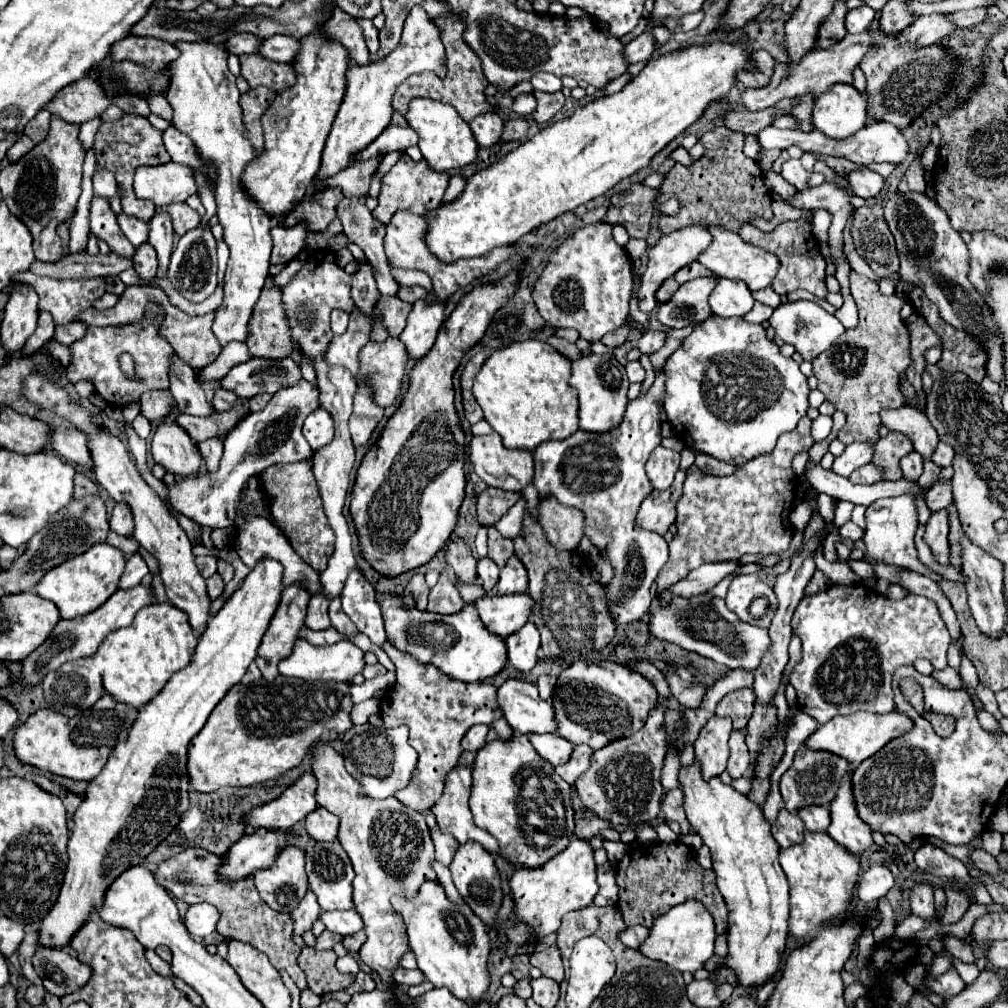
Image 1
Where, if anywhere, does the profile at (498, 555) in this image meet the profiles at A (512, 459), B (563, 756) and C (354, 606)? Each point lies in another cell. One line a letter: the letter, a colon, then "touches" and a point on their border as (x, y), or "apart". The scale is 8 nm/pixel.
A: apart
B: apart
C: apart

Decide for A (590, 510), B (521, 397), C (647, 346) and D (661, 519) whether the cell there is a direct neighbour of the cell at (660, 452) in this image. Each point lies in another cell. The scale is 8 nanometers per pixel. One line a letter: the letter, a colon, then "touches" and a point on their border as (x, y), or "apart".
A: touches (645, 470)
B: apart
C: apart
D: touches (670, 485)

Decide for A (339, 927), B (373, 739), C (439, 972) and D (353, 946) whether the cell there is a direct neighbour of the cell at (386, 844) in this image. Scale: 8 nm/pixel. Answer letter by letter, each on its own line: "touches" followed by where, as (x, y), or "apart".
A: touches (360, 917)
B: touches (360, 783)
C: touches (402, 915)
D: touches (362, 943)

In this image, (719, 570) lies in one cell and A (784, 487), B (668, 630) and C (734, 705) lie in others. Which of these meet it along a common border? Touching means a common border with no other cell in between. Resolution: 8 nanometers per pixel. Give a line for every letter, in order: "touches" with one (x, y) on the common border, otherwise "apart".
A: touches (697, 568)
B: touches (680, 596)
C: apart

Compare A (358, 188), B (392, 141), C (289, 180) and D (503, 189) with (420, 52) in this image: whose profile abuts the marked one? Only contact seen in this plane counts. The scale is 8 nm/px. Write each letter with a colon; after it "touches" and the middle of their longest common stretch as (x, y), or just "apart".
A: touches (340, 171)
B: touches (373, 140)
C: touches (332, 125)
D: apart

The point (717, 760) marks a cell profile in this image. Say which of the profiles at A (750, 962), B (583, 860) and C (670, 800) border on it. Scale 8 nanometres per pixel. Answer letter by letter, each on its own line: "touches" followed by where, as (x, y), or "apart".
A: touches (701, 772)
B: apart
C: apart

